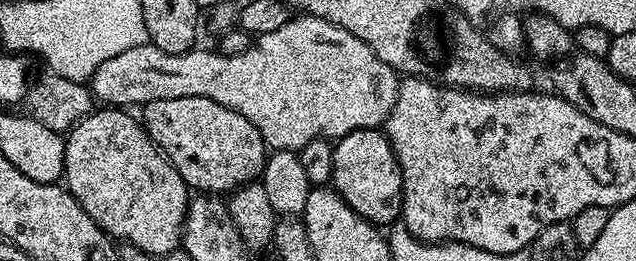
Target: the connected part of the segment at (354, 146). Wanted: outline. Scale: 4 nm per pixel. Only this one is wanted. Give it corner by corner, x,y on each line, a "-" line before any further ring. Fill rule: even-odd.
364,128
340,137
334,143
335,170
331,187
365,220
374,226
389,226
400,217
403,178
393,147
381,128

